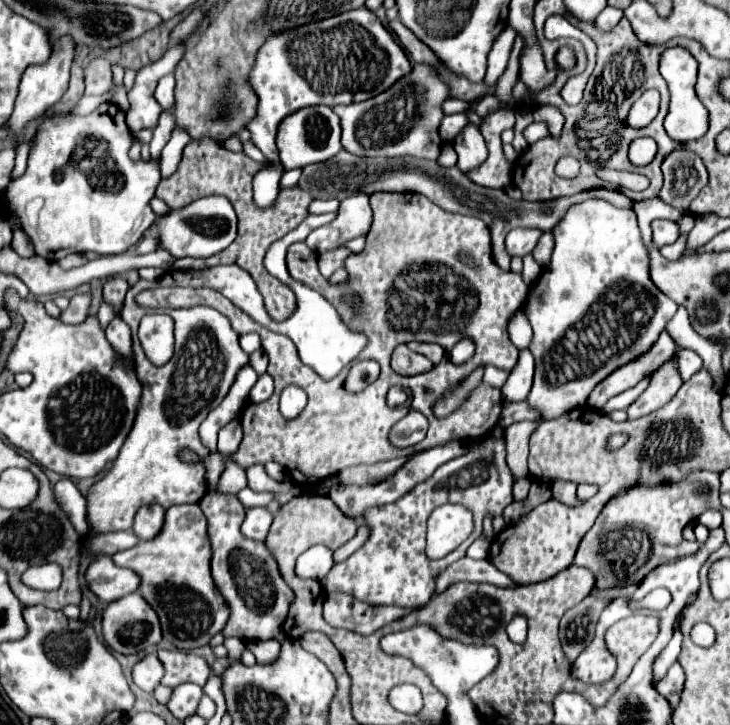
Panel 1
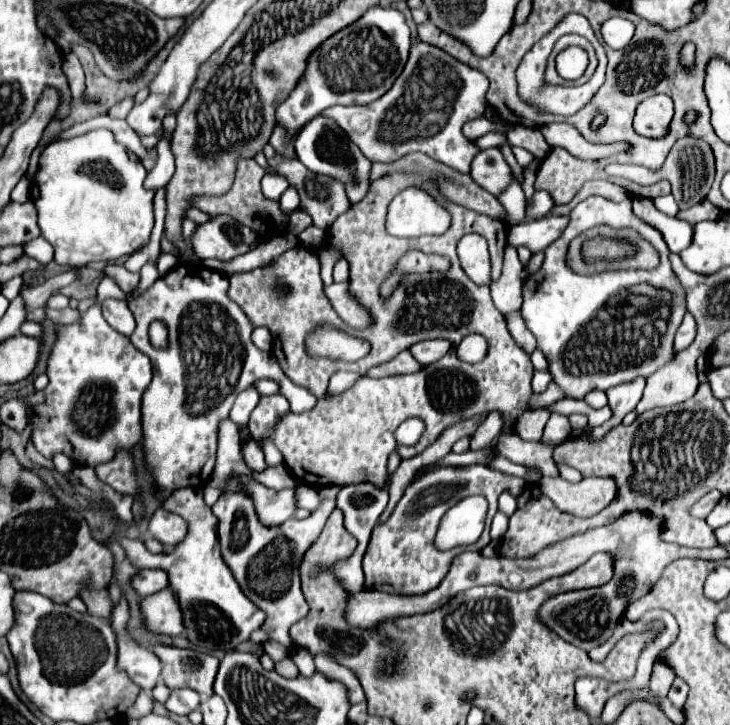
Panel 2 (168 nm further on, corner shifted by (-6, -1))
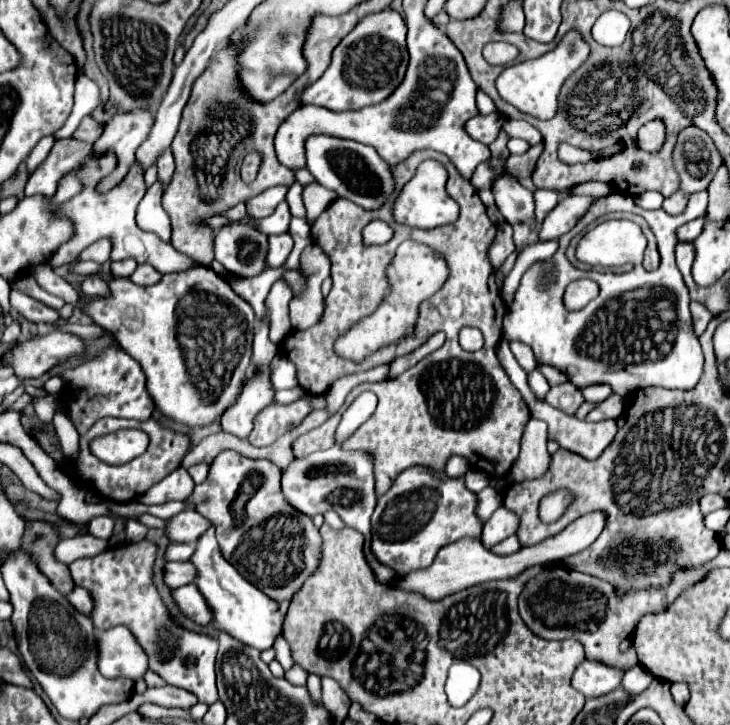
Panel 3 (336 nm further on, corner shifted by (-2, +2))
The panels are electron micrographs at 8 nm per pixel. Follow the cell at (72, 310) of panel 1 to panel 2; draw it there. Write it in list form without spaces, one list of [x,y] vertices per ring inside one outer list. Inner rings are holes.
[[[46,309],[46,315],[52,323],[62,323],[62,325],[72,325],[80,319],[80,311],[78,309],[62,309],[62,311],[54,311],[54,309]]]

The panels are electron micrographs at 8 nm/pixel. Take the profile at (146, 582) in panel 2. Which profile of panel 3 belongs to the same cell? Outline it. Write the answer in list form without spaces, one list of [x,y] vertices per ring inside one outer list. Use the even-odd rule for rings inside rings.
[[[168,562],[164,570],[164,582],[170,588],[180,588],[196,580],[196,566],[192,562]]]

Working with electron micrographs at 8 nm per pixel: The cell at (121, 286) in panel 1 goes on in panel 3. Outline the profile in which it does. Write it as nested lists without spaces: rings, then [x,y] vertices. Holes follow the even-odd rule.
[[[142,264],[136,268],[136,272],[130,276],[134,284],[154,284],[162,278],[162,274],[156,272],[156,268],[150,268],[150,264]]]

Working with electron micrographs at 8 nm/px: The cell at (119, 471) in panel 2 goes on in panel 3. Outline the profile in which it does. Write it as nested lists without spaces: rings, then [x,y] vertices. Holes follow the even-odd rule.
[[[104,418],[104,420],[98,420],[84,436],[80,436],[80,454],[76,460],[68,460],[66,462],[66,456],[60,448],[60,440],[56,436],[54,430],[50,428],[30,428],[28,434],[38,442],[38,446],[60,466],[68,468],[70,472],[70,478],[72,480],[78,480],[80,486],[100,494],[102,498],[110,500],[110,502],[130,502],[130,500],[136,500],[140,498],[150,486],[154,486],[156,482],[160,482],[164,476],[168,476],[172,470],[176,470],[180,464],[182,464],[182,458],[188,454],[190,450],[190,436],[186,434],[180,434],[180,432],[174,432],[170,428],[164,428],[162,424],[158,424],[156,420],[146,420],[146,422],[138,422],[138,420],[120,420],[120,418]],[[120,428],[140,428],[144,430],[148,436],[150,436],[150,446],[148,450],[134,458],[132,462],[128,464],[122,464],[122,466],[110,466],[106,462],[100,462],[96,456],[92,456],[88,444],[92,438],[98,438],[102,434],[110,434],[110,432],[116,432]]]

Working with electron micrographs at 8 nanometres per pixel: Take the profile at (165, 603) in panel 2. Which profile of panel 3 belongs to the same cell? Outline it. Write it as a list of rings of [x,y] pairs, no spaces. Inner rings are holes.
[[[194,584],[182,586],[174,590],[174,598],[178,602],[178,606],[182,608],[182,612],[192,618],[198,624],[208,624],[212,622],[212,610],[208,608],[208,602],[200,596],[198,588]]]

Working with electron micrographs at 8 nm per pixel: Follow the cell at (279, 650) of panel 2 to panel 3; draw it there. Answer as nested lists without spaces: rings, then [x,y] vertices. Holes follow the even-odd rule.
[[[282,636],[276,640],[274,650],[276,650],[276,660],[282,664],[284,670],[288,670],[288,668],[294,666],[294,660],[292,660],[292,656],[290,656],[290,648],[288,648],[288,644],[284,642]]]

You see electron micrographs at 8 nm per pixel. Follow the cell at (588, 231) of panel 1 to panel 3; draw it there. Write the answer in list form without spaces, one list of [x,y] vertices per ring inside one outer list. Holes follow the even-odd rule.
[[[708,192],[692,194],[688,200],[686,212],[680,216],[670,216],[662,208],[644,210],[636,206],[632,196],[628,194],[614,194],[614,196],[596,200],[590,206],[588,214],[578,222],[578,226],[558,240],[560,248],[550,258],[550,266],[554,268],[550,286],[546,280],[548,260],[544,260],[542,264],[536,262],[522,276],[516,298],[508,306],[508,312],[504,316],[506,340],[508,342],[518,340],[528,344],[538,364],[550,364],[554,368],[560,368],[562,372],[568,374],[570,382],[576,384],[578,388],[608,382],[612,390],[620,396],[626,396],[646,386],[692,390],[702,376],[704,356],[702,356],[698,336],[692,328],[692,314],[688,308],[690,296],[682,280],[682,274],[676,266],[674,248],[678,244],[676,228],[684,224],[686,220],[704,216],[706,206],[708,206]],[[608,212],[634,212],[648,222],[648,226],[652,228],[658,240],[658,252],[662,256],[662,262],[656,270],[602,274],[602,272],[578,270],[568,262],[566,250],[570,240],[576,234],[580,234],[588,222]],[[578,278],[596,280],[600,284],[600,296],[594,298],[584,310],[568,312],[564,308],[562,294],[566,286]],[[632,294],[636,294],[640,302],[632,302]],[[648,298],[652,300],[648,302]]]

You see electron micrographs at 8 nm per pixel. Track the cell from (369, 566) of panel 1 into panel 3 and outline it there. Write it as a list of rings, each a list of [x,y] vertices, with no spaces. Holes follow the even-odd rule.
[[[422,466],[406,468],[394,480],[392,488],[378,498],[372,514],[372,552],[380,562],[404,576],[412,570],[426,568],[442,546],[482,534],[482,522],[474,510],[476,494],[464,486],[464,478],[452,480],[446,474],[436,474]]]

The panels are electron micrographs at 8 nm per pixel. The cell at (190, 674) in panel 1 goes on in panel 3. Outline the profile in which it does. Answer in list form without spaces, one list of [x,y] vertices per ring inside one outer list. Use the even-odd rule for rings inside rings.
[[[150,540],[122,542],[106,548],[96,556],[78,558],[68,568],[74,584],[84,586],[92,592],[92,598],[96,602],[92,622],[98,632],[104,632],[116,624],[124,624],[126,628],[130,628],[138,644],[144,648],[148,656],[148,668],[152,672],[164,678],[166,684],[196,694],[200,702],[214,704],[218,702],[216,674],[214,674],[218,640],[206,634],[186,630],[172,620],[166,604],[160,598],[158,588],[152,582],[152,568],[156,554],[158,546]],[[162,648],[168,648],[168,654]]]

